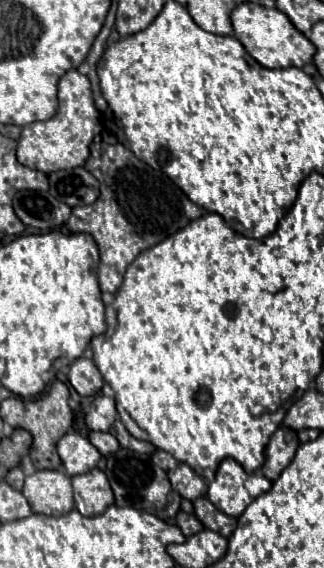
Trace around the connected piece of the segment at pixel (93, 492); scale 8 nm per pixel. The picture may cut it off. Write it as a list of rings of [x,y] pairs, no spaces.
[[[93,468],[87,474],[73,476],[75,490],[75,506],[83,516],[99,516],[113,504],[113,492],[107,476]]]

